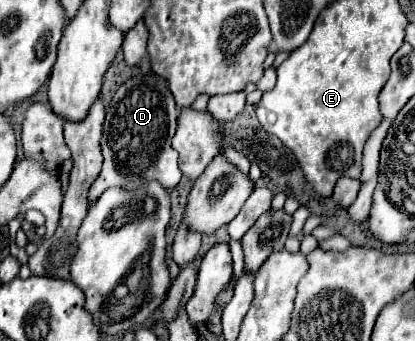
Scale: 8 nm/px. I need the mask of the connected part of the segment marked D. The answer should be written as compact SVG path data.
M137 75L125 81L107 107L101 137L103 169L89 189L89 203L95 203L109 187L135 191L149 181L157 181L165 189L173 189L181 181L177 151L171 147L175 129L177 105L163 77Z

